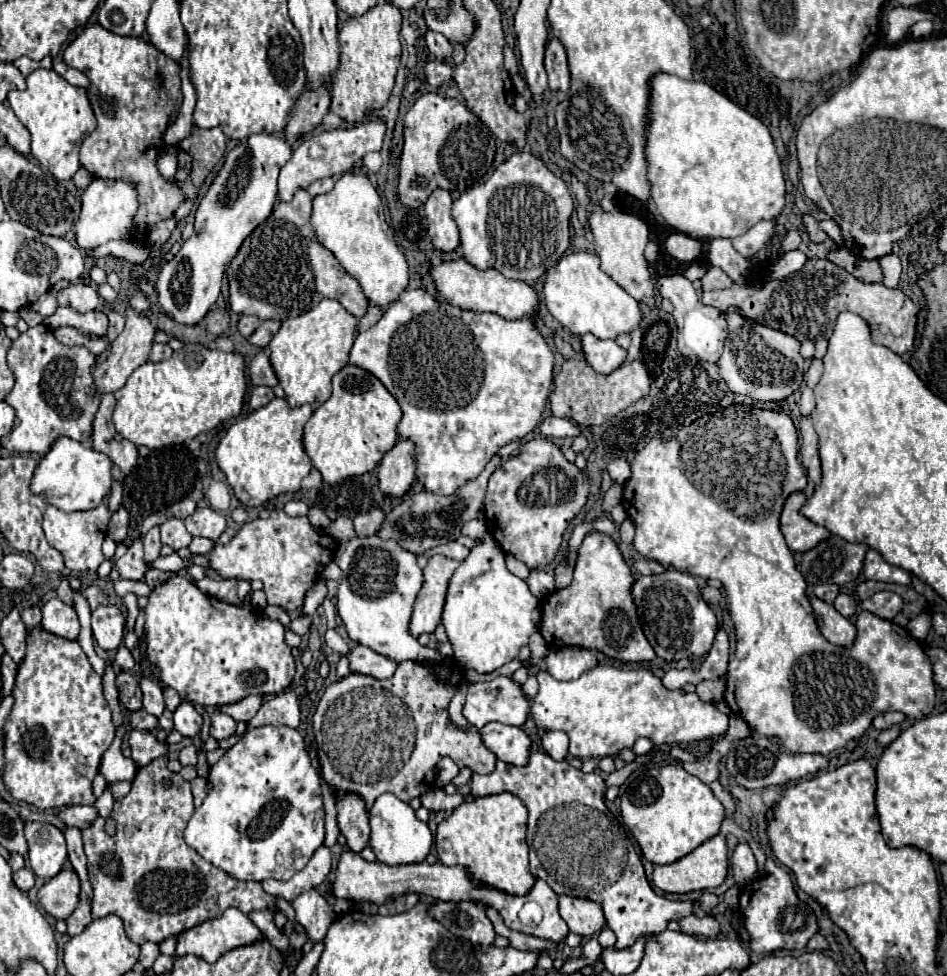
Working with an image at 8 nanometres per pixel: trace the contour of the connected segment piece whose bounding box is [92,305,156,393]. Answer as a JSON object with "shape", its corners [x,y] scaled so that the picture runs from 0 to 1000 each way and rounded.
{"shape":[[[133,313],[133,335],[125,343],[125,347],[118,351],[118,360],[116,360],[114,368],[97,382],[99,392],[103,397],[103,403],[120,403],[127,397],[131,397],[135,384],[156,370],[158,358],[163,353],[163,341],[165,341],[165,337],[158,331],[158,327],[154,323],[150,323],[148,319],[144,319],[141,315]]]}

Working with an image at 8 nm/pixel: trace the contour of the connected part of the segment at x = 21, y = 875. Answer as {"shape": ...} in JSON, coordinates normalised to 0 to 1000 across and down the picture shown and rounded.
{"shape":[[[27,888],[15,894],[15,905],[17,905],[17,909],[19,909],[21,913],[25,913],[25,915],[36,909],[36,901],[38,901],[36,894],[34,894],[32,890],[27,890]]]}

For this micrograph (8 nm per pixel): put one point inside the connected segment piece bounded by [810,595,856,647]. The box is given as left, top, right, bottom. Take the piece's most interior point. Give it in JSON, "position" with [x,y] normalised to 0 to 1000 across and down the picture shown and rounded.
{"position":[887,647]}

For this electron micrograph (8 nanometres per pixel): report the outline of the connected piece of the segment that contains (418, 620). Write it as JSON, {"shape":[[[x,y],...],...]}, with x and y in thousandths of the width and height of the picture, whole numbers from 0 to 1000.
{"shape":[[[456,569],[448,581],[448,599],[439,612],[437,630],[433,636],[433,647],[437,653],[444,649],[458,649],[465,638],[469,614],[473,606],[473,595],[488,575],[475,573],[471,569]]]}

